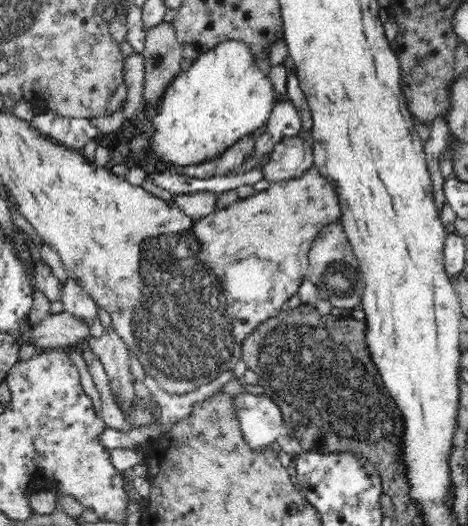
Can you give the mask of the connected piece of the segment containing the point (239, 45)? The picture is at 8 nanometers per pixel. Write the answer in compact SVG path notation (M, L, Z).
M241 41L219 43L211 51L200 54L185 71L175 76L161 98L154 125L148 131L149 150L158 162L169 166L189 167L213 162L220 158L226 148L241 137L250 135L263 124L267 124L275 104L279 101L266 68L253 59L249 47Z

